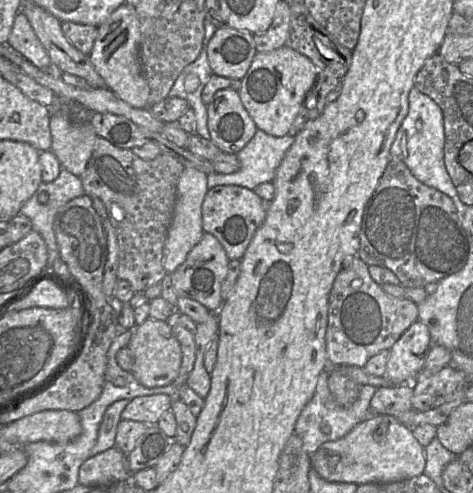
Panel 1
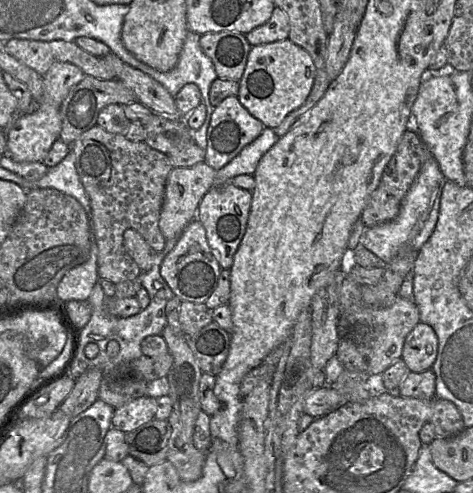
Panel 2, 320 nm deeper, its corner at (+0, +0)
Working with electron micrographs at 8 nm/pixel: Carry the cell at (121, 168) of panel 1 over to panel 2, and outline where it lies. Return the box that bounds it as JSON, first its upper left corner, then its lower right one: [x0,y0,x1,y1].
[71,125,173,284]

